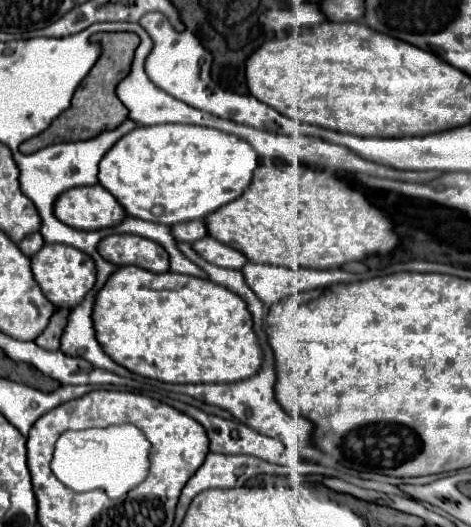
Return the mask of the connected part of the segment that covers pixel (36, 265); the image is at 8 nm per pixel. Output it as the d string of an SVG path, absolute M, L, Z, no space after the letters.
M45 244L33 258L31 258L31 270L41 286L43 294L57 306L57 308L75 308L83 302L85 294L95 286L97 280L97 268L89 254L67 246L67 244Z

